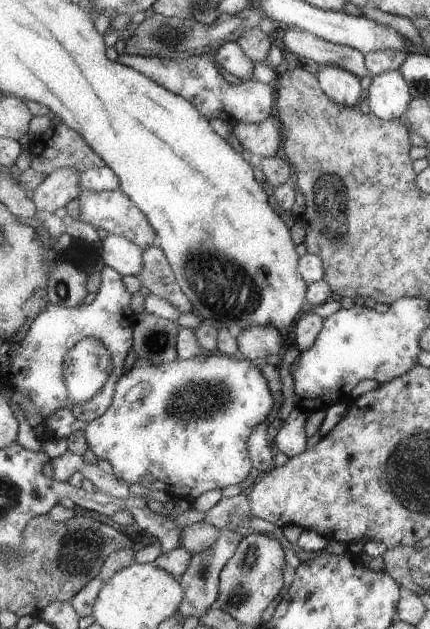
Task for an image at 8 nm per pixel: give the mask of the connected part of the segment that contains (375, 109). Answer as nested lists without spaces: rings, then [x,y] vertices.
[[[400,69],[372,78],[367,98],[370,112],[387,121],[401,120],[414,100],[409,91],[409,81]]]

